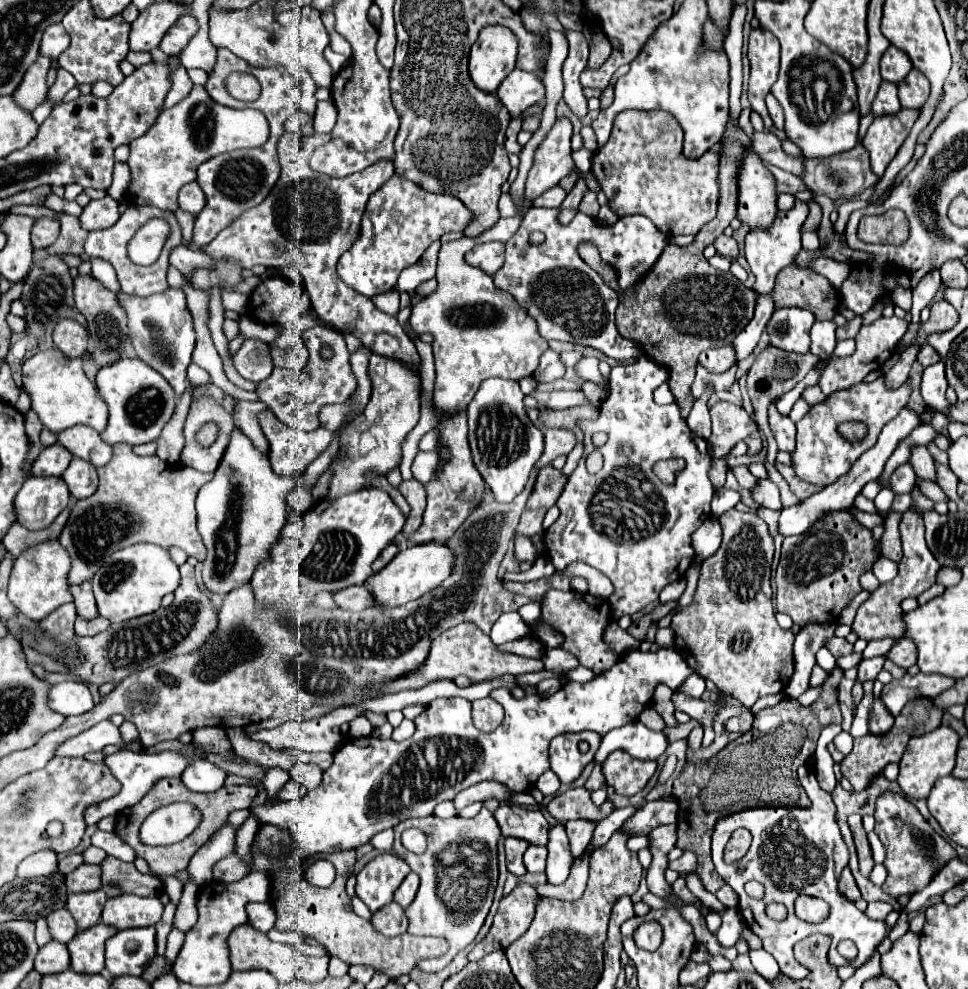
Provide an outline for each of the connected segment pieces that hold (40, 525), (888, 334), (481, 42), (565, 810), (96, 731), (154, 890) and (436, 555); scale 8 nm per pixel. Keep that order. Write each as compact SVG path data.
M30 477L16 495L18 523L30 529L46 529L70 501L68 485L60 477Z
M876 319L870 325L864 325L856 337L856 353L852 357L842 357L842 359L832 359L824 369L822 369L822 377L820 377L820 389L824 395L832 395L836 391L844 391L854 387L856 383L860 383L870 371L878 371L894 353L898 341L904 337L908 329L908 321L906 319Z
M502 25L484 27L472 45L468 71L478 89L496 93L500 83L516 67L518 39Z
M580 787L580 789L570 789L562 795L556 795L550 803L548 803L548 811L554 819L558 819L560 823L566 823L568 819L590 819L590 821L600 821L604 817L608 817L614 807L606 801L600 809L592 803L590 793Z
M106 719L100 721L96 727L82 731L80 735L64 741L54 755L58 757L84 757L90 751L102 751L106 745L122 745L118 727Z
M106 857L102 863L102 891L108 897L136 893L142 897L158 895L162 889L162 881L150 875L142 875L136 871L134 863L118 861L116 857Z
M430 541L430 543L422 543L422 545L412 545L404 551L400 551L382 571L374 573L374 577L370 577L366 583L370 585L370 593L374 593L374 597L378 597L378 605L394 607L394 605L410 603L414 599L420 599L422 595L430 593L432 589L442 585L442 581L446 577L452 575L452 569L454 569L452 549L446 543Z

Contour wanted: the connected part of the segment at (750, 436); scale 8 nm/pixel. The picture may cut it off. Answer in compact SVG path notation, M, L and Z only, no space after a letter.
M718 401L716 405L710 407L710 417L712 417L712 435L708 443L712 457L728 455L728 451L738 441L744 441L748 445L746 455L756 455L762 451L762 437L758 433L758 427L744 407Z

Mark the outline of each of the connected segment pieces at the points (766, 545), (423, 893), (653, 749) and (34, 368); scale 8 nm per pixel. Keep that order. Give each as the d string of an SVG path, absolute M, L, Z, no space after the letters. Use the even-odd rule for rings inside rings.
M732 509L720 515L720 525L724 529L724 541L720 549L702 563L696 597L690 607L680 609L672 617L670 627L674 629L674 645L678 653L682 653L694 673L714 681L714 685L722 693L738 699L742 705L754 705L758 697L784 691L784 687L788 685L788 677L794 671L794 635L780 629L774 617L770 599L770 563L774 555L774 541L768 533L766 523L756 513L740 513Z
M482 809L476 817L424 817L424 819L410 819L402 821L402 825L394 827L394 847L388 851L404 859L412 871L420 875L420 893L416 899L406 907L408 915L408 933L410 935L428 935L428 937L444 937L448 941L448 951L442 957L424 959L418 969L426 973L434 973L444 969L458 951L468 947L474 937L478 935L488 909L492 905L496 881L498 881L498 857L496 857L496 843L500 837L500 827L494 815L488 809ZM416 827L426 833L428 849L424 855L414 855L406 851L400 843L400 835L404 829Z
M634 721L630 725L624 725L622 729L610 731L602 739L602 743L594 755L594 763L602 763L604 757L608 753L612 753L614 749L622 749L636 759L656 761L666 751L666 747L668 747L668 741L662 731L656 733L648 727L644 727L640 721Z
M60 349L42 351L30 357L22 365L24 389L30 393L32 409L38 413L42 425L52 433L60 433L72 425L88 425L98 433L104 431L108 423L108 407L104 399L98 395L96 385L86 377L82 369L82 359L70 359Z

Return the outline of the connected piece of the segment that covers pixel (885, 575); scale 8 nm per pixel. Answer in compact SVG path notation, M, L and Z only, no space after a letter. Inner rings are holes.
M878 559L872 567L872 573L880 579L880 583L888 583L896 577L896 571L898 571L898 563L890 561L890 559Z

